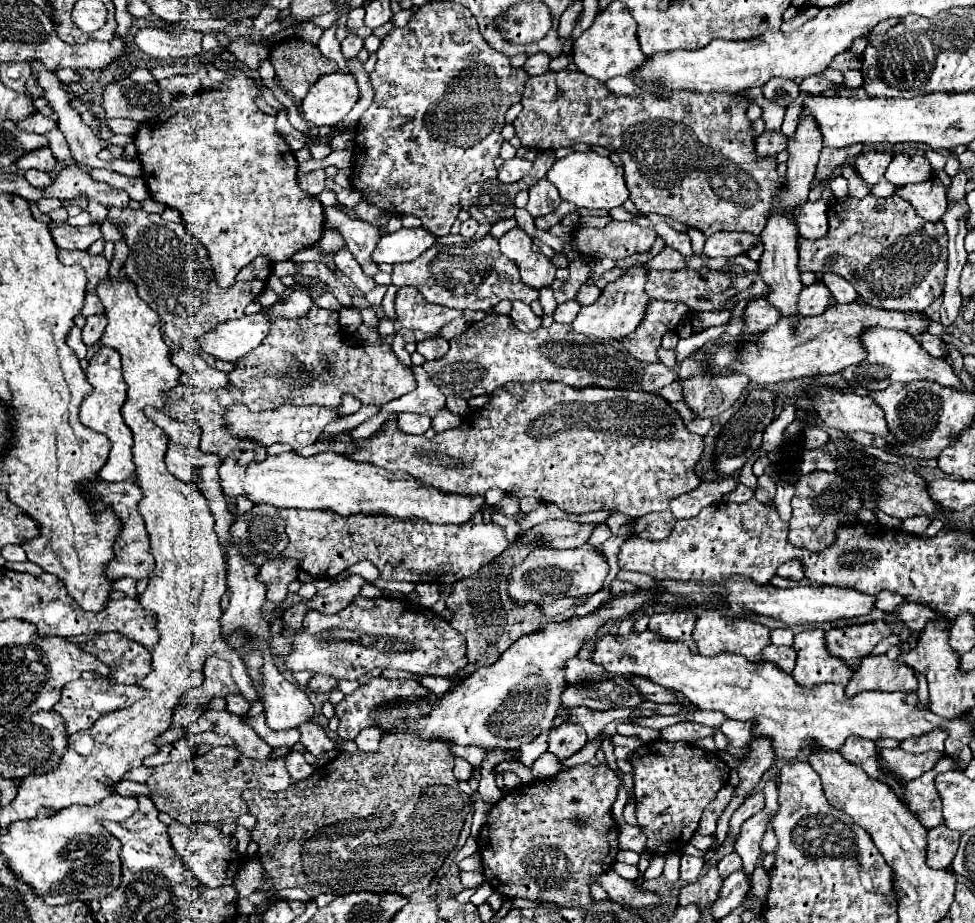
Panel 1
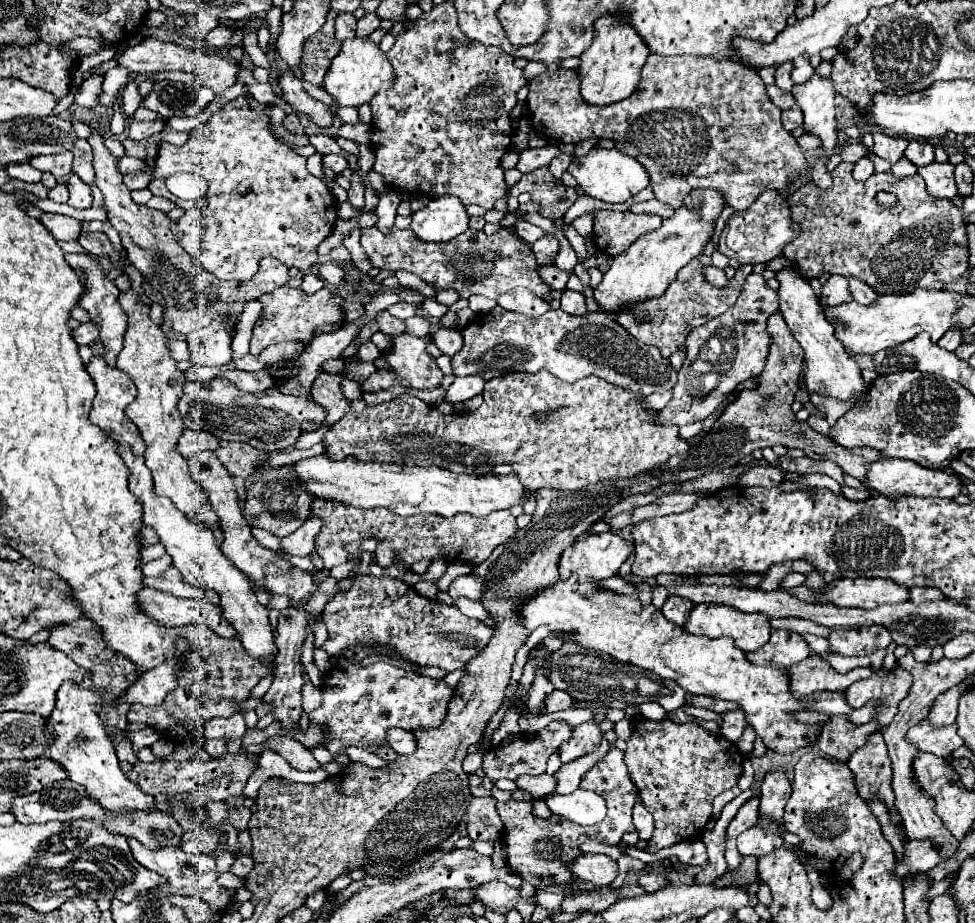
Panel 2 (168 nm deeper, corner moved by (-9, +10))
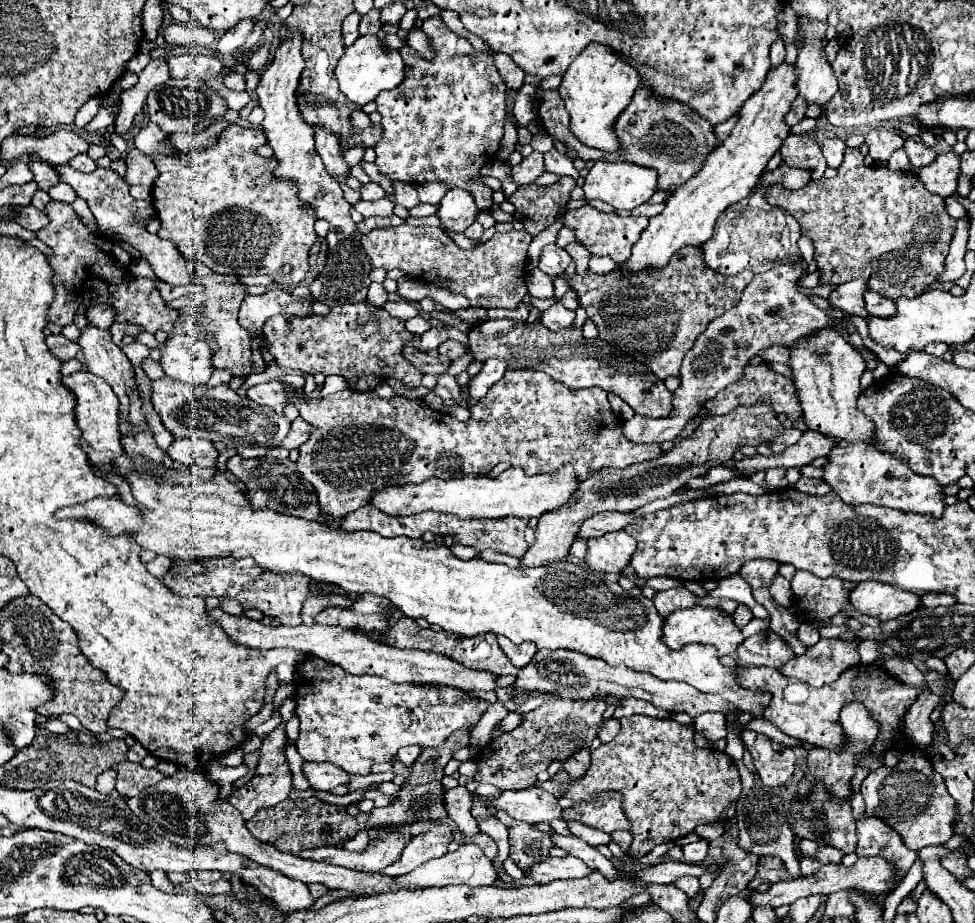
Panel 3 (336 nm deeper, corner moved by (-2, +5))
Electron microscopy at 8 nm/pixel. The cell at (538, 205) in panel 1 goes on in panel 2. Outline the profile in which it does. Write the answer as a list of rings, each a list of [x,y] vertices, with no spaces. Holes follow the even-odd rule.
[[[560,153],[552,163],[550,163],[550,173],[554,175],[554,177],[562,177],[562,173],[568,169],[568,165],[570,165],[570,161],[572,161],[572,157],[570,155],[566,155],[566,153]]]

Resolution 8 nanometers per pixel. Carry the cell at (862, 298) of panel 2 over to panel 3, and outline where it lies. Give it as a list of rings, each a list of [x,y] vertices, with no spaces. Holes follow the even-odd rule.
[[[867,290],[867,294],[863,296],[865,298],[865,308],[871,316],[881,316],[881,318],[887,318],[891,314],[895,314],[895,302],[889,300],[889,298],[883,298],[881,294],[877,292],[871,292]]]

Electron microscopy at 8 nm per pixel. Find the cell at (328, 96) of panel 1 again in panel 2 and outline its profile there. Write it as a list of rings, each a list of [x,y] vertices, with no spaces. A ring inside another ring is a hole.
[[[346,39],[342,43],[342,51],[334,57],[330,73],[326,75],[324,89],[340,103],[350,107],[360,107],[362,103],[368,103],[378,91],[390,89],[394,85],[394,69],[386,57],[384,51],[380,51],[378,43],[370,39]]]

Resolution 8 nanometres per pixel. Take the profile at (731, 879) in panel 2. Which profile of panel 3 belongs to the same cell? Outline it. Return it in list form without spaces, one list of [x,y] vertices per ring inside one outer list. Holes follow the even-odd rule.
[[[761,858],[759,862],[759,874],[755,874],[755,878],[749,882],[747,888],[757,888],[761,884],[773,884],[777,880],[789,880],[791,876],[787,874],[783,860],[781,858]]]

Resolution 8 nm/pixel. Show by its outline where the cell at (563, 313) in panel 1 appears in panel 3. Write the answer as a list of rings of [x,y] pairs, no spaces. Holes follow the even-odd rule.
[[[561,302],[553,304],[551,308],[547,308],[541,316],[541,322],[549,328],[549,330],[561,330],[565,326],[571,326],[571,322],[575,322],[575,312],[565,308]]]

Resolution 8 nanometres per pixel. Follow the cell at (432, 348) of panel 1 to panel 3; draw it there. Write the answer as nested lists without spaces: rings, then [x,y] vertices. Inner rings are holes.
[[[447,340],[437,350],[439,350],[439,354],[447,356],[449,360],[455,360],[455,358],[459,358],[459,356],[465,354],[465,346],[461,342],[457,342],[457,340]]]

